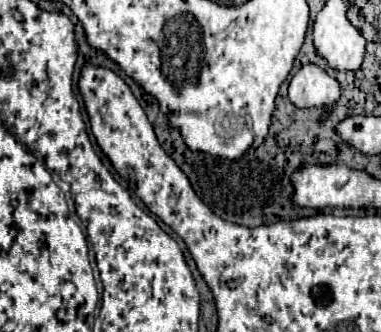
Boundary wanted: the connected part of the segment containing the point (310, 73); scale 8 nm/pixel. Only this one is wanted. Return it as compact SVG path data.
M313 64L303 66L289 82L289 100L295 108L321 108L329 114L339 96L337 80Z

